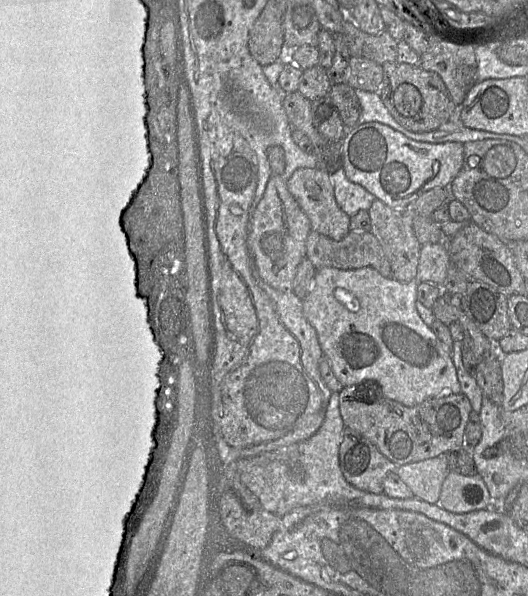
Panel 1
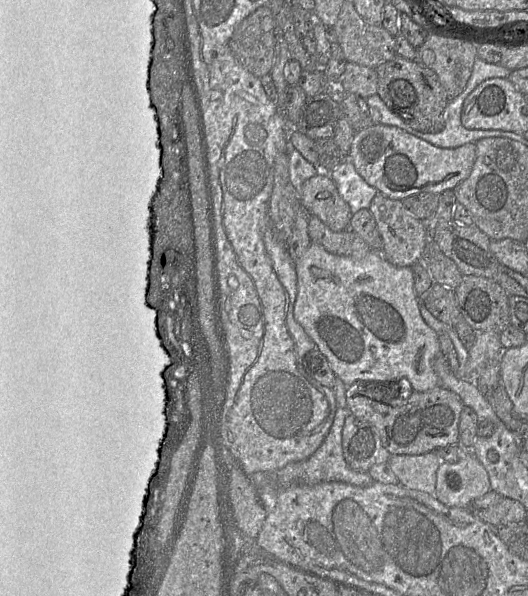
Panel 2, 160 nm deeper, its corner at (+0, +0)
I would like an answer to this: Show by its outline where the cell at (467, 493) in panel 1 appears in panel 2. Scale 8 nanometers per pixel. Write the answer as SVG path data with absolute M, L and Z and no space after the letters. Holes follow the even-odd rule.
M465 451L456 463L440 463L436 472L433 495L447 507L467 508L471 501L483 496L489 490L490 481L487 471L470 451Z

